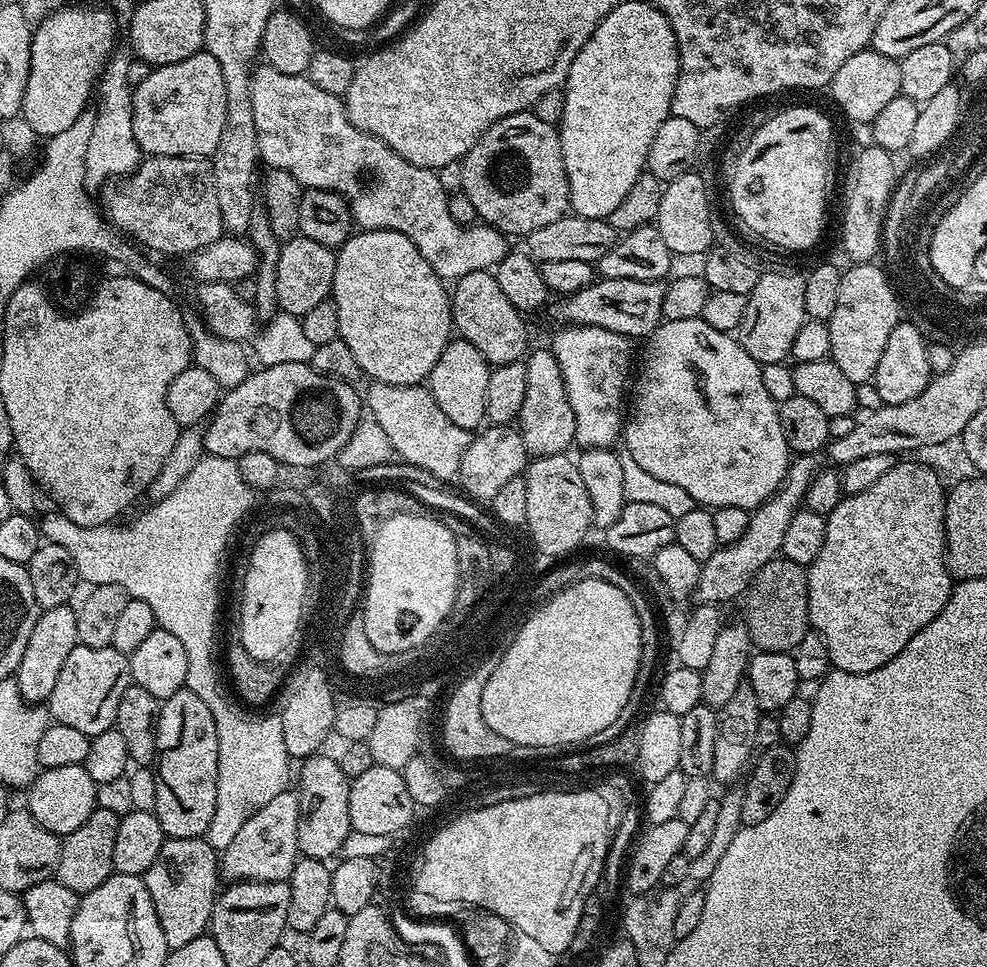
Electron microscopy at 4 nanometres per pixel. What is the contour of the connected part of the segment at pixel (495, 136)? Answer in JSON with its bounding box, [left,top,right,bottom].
[460,110,569,238]

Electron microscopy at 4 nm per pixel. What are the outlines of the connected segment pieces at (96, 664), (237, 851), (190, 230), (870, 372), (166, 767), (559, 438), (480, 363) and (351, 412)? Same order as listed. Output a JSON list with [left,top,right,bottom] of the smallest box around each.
[[46,644,130,738],[219,790,300,882],[102,156,225,257],[826,263,902,386],[156,687,218,838],[518,348,576,457],[426,338,490,430],[204,362,362,468]]

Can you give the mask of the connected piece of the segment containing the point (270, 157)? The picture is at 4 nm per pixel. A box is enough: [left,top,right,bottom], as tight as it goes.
[252,66,492,282]

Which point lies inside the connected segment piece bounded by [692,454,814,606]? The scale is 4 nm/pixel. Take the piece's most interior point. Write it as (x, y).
(731, 568)

